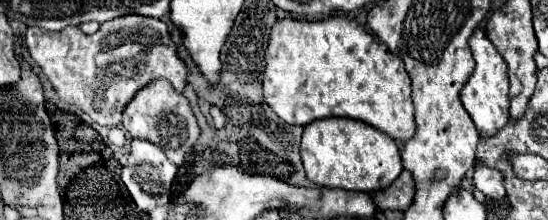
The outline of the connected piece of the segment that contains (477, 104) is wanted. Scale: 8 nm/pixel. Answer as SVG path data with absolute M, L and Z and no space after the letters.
M477 29L471 39L469 39L469 47L473 51L473 59L475 59L475 71L471 75L471 79L467 81L467 85L461 91L461 101L467 109L467 113L471 115L477 131L481 137L493 137L501 127L507 125L509 121L509 77L507 77L507 63L503 61L503 57L499 55L499 51L493 47L493 43L487 39L487 35Z

